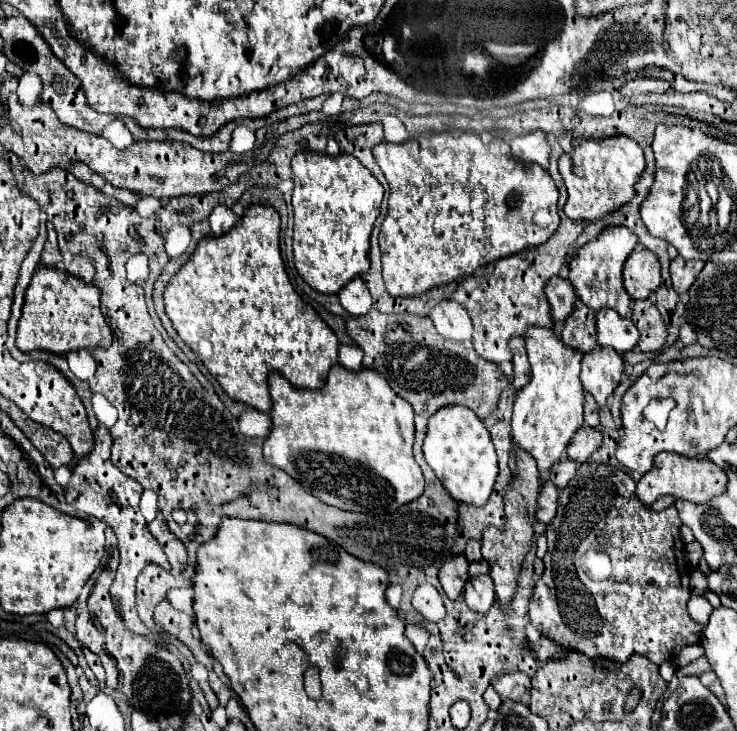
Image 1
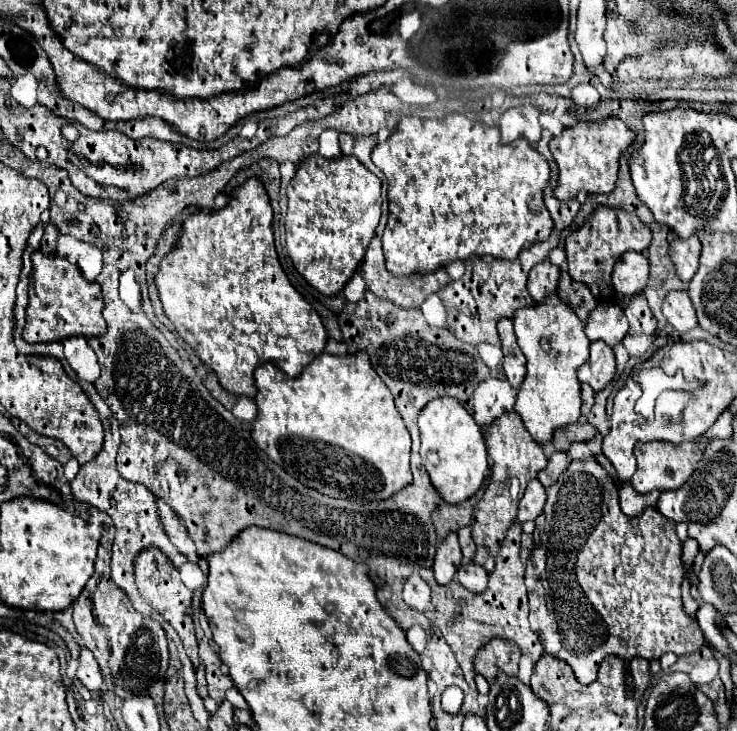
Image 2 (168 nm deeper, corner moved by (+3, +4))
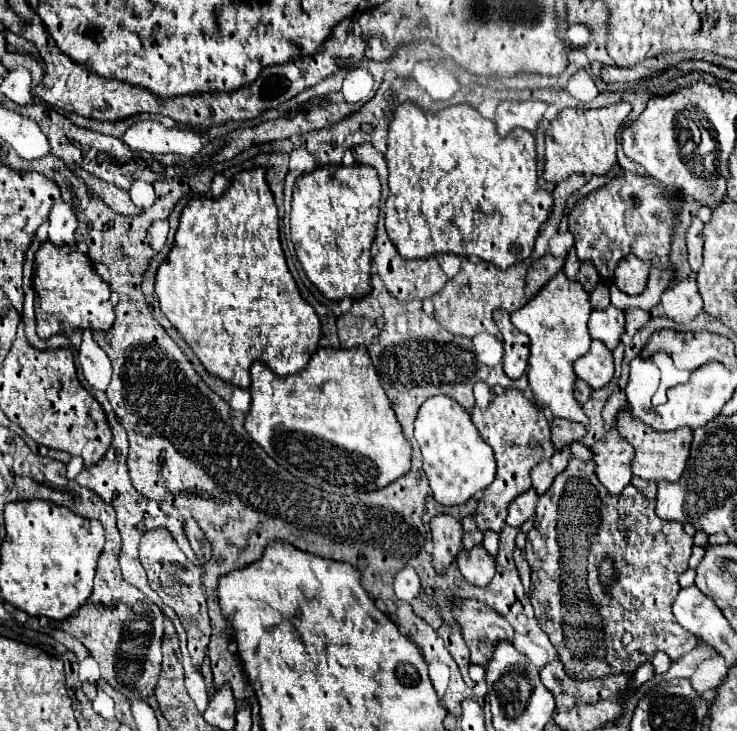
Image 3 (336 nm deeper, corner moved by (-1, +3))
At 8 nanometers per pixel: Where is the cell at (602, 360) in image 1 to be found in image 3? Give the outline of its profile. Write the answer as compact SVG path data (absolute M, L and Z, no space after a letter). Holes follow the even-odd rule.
M593 340L589 352L577 358L573 368L577 378L585 380L593 390L603 388L613 378L613 354L607 350L603 342Z

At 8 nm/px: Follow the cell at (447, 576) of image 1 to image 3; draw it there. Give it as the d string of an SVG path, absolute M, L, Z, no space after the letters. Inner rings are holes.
M435 516L429 522L431 536L433 536L433 566L437 572L443 572L449 568L459 550L461 550L461 536L463 528L461 522L453 516Z

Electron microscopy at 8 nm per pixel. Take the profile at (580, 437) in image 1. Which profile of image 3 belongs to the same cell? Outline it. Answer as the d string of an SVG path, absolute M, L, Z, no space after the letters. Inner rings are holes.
M555 418L551 422L551 442L555 446L555 450L561 450L563 446L569 446L571 442L577 442L585 436L585 426L583 424L575 424L563 418Z

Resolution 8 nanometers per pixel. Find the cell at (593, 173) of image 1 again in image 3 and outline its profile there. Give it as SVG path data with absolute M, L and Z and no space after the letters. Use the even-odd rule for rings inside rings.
M611 104L593 110L581 108L565 108L559 116L549 124L545 132L545 164L543 164L543 178L545 180L565 180L569 174L607 174L615 158L617 146L617 132L621 130L625 118L631 112L631 104Z

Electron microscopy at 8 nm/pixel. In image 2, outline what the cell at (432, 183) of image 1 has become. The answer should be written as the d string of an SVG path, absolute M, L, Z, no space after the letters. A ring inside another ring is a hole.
M449 115L445 119L419 119L419 117L401 117L397 131L383 143L379 143L373 153L371 153L373 163L383 171L383 175L387 177L389 189L387 189L387 199L389 199L389 221L387 227L383 231L383 255L385 255L385 267L389 269L389 273L393 275L413 275L413 273L433 273L433 269L441 269L451 261L467 261L471 257L483 257L483 255L493 255L493 257L501 257L501 259L515 259L519 255L519 251L527 245L533 243L541 243L551 235L553 229L553 221L551 215L545 207L545 199L543 199L543 191L549 187L549 163L545 161L545 157L535 151L527 141L513 141L511 145L503 145L499 139L499 129L497 127L487 127L479 121L471 121L465 115Z

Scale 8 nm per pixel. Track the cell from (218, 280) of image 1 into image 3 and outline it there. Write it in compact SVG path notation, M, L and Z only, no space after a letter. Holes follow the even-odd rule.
M261 166L239 172L219 198L193 198L183 208L175 244L157 270L155 292L161 312L181 332L205 370L239 388L251 386L249 368L255 360L263 360L279 376L289 376L303 370L317 350L321 322L301 298L287 268L279 242L277 206Z

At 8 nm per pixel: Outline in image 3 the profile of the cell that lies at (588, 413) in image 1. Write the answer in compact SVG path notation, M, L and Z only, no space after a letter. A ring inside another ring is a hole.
M577 378L577 382L575 382L575 392L573 392L573 396L577 398L577 402L579 402L579 404L587 402L587 400L589 400L589 396L591 396L591 388L589 388L589 384Z

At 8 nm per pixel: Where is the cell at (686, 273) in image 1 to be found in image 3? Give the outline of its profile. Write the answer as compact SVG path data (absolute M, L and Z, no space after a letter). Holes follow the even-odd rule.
M695 218L689 232L687 232L687 250L689 250L689 264L691 270L699 270L701 268L701 258L703 258L703 238L701 238L701 230L703 230L703 220Z

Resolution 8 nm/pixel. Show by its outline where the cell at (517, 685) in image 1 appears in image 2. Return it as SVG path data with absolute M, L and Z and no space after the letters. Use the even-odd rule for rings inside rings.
M493 639L479 651L479 655L475 659L475 671L481 673L487 681L495 681L497 669L501 669L503 673L509 673L509 675L517 675L519 657L521 657L521 653L513 641Z

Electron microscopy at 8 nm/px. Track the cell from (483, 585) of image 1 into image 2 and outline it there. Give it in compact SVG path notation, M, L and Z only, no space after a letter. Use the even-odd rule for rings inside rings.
M463 561L457 571L457 581L471 593L483 593L487 589L487 571L475 561Z

